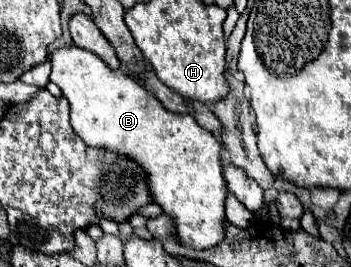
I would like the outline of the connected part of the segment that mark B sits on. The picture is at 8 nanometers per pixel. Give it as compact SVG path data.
M62 47L50 55L52 73L50 81L62 89L62 95L70 103L70 125L78 137L90 147L102 147L128 161L134 161L146 175L146 185L152 203L162 207L162 213L172 219L174 233L180 245L190 249L216 247L226 237L226 179L222 169L222 143L206 129L202 129L194 117L168 111L152 93L148 93L128 73L112 71L94 53L80 47Z

